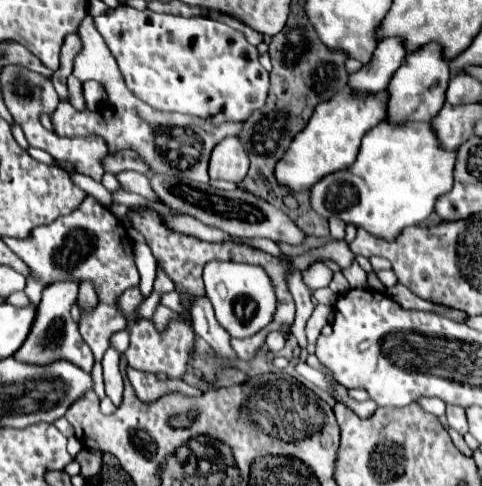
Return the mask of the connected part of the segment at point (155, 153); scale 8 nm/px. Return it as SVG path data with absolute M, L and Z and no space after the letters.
M86 16L78 26L80 40L84 42L80 54L74 58L72 74L78 80L96 80L108 94L108 108L90 112L90 110L76 110L70 102L62 100L58 108L50 114L54 134L68 136L68 138L86 138L86 136L102 136L108 142L108 152L116 150L136 150L144 162L148 162L150 174L168 174L176 178L188 178L196 182L208 182L208 158L212 148L224 140L226 136L234 136L240 132L240 122L224 122L220 126L212 126L202 118L192 118L174 112L160 112L150 108L124 84L122 72L116 66L114 56L110 54L104 38L94 28L92 16Z

